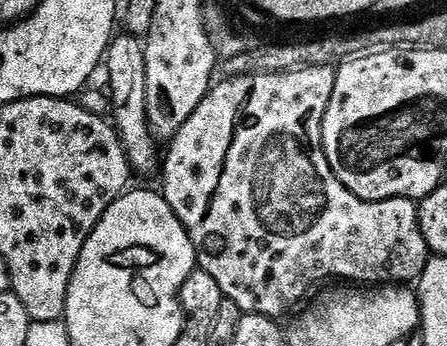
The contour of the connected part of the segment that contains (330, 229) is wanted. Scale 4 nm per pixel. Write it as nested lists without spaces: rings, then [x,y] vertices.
[[[322,158],[320,172],[322,172],[322,176],[328,180],[328,188],[330,188],[330,192],[332,192],[334,202],[330,204],[332,208],[330,208],[330,212],[328,212],[328,222],[322,222],[320,226],[316,226],[316,230],[312,232],[312,236],[310,236],[310,238],[304,238],[302,244],[298,244],[298,242],[286,242],[286,240],[274,240],[274,238],[268,238],[266,234],[262,236],[262,234],[260,234],[260,224],[254,224],[254,214],[252,214],[250,208],[244,206],[244,200],[234,200],[234,204],[232,204],[230,198],[224,198],[224,204],[222,204],[222,194],[212,194],[212,196],[210,196],[210,200],[208,200],[208,208],[206,208],[204,226],[202,226],[202,230],[192,230],[190,234],[190,242],[196,251],[196,262],[199,271],[206,273],[209,280],[218,282],[218,286],[222,290],[224,299],[238,302],[241,313],[247,314],[253,312],[254,314],[262,314],[263,316],[281,318],[280,316],[286,315],[291,308],[297,307],[296,309],[299,309],[301,305],[305,303],[303,300],[306,299],[307,296],[319,286],[319,284],[324,284],[327,280],[348,280],[344,282],[351,282],[356,286],[408,286],[413,282],[419,281],[421,274],[426,270],[426,266],[430,259],[430,249],[426,242],[426,238],[420,229],[420,209],[417,201],[363,200],[362,198],[358,198],[334,174],[334,170],[330,166],[330,162],[327,158]]]

